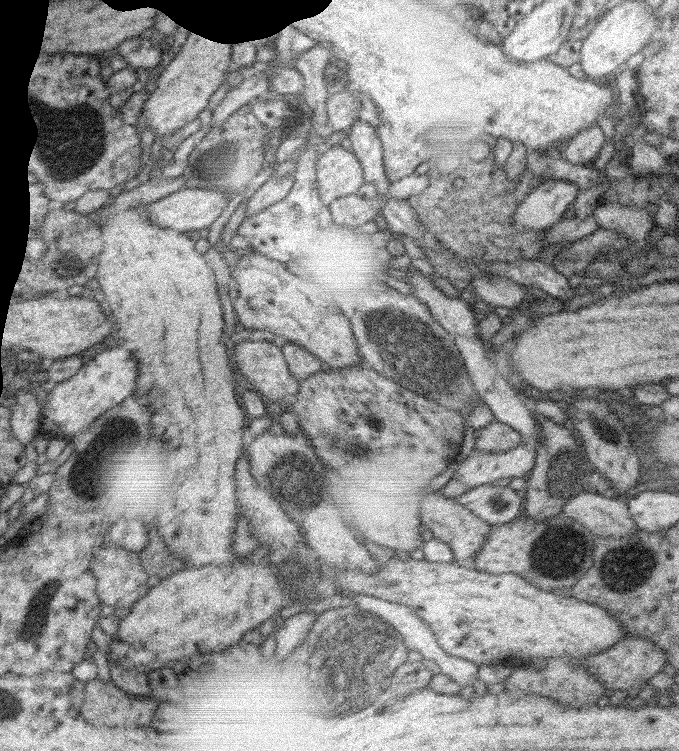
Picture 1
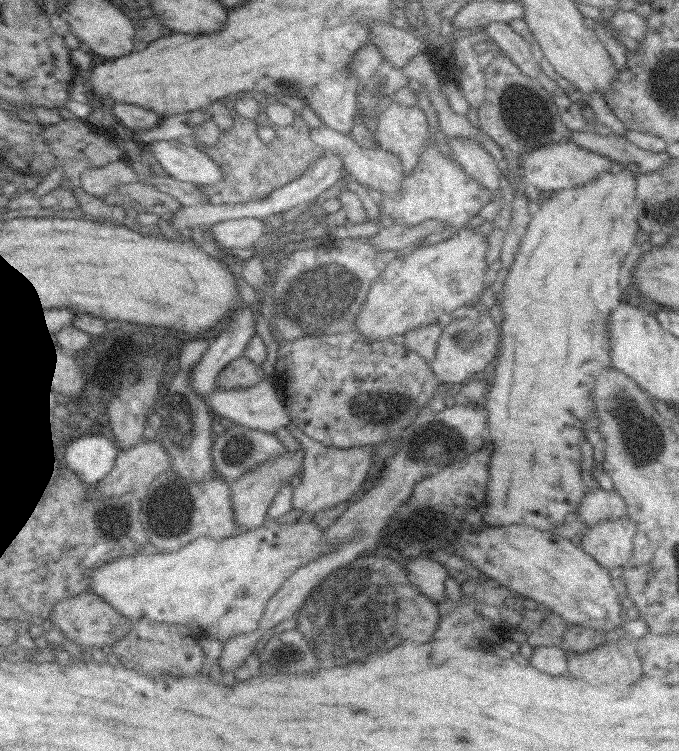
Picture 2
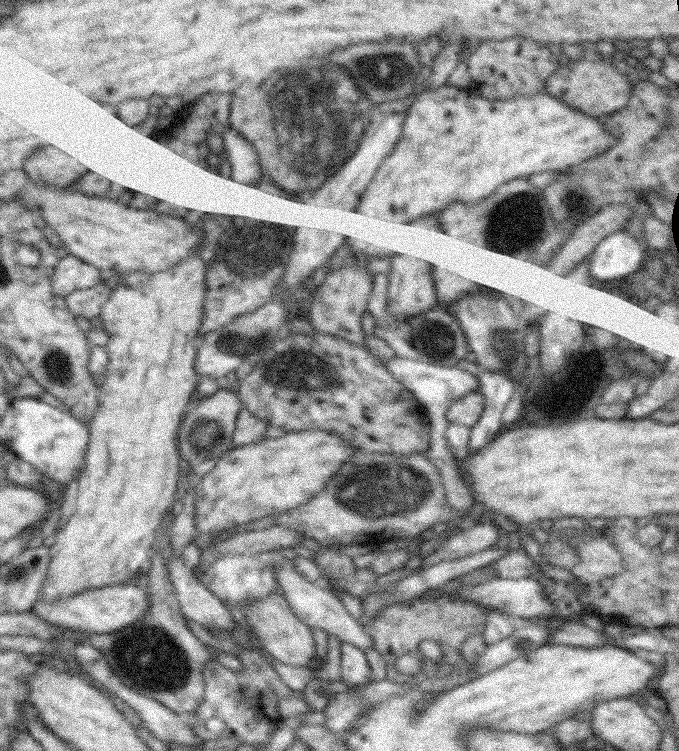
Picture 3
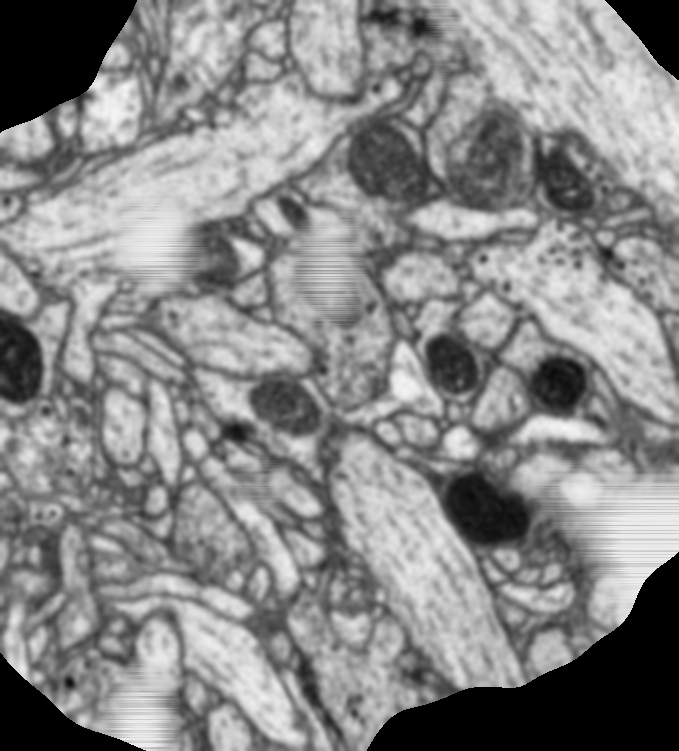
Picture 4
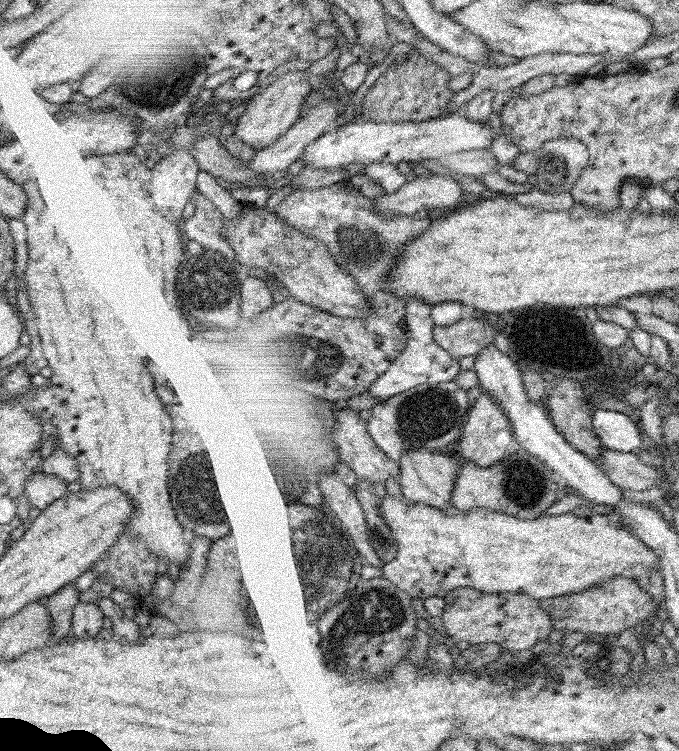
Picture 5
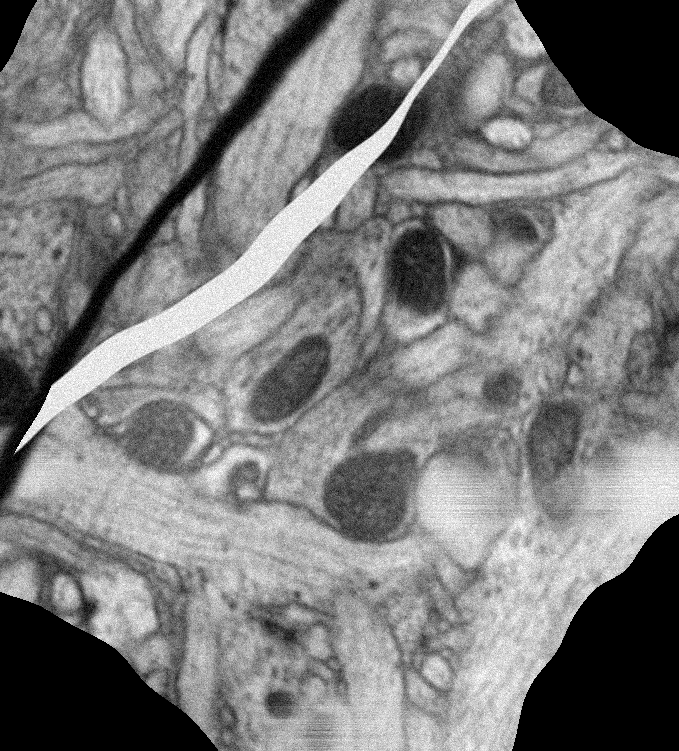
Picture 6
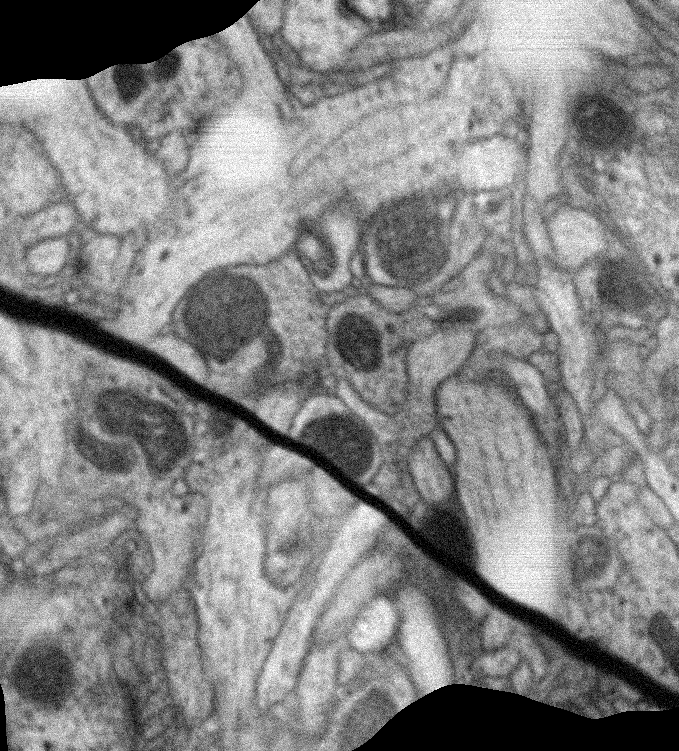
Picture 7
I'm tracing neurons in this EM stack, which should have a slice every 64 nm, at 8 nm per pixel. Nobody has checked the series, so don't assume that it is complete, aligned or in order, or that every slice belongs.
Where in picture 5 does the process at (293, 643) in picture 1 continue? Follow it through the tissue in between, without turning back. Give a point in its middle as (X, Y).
(190, 579)

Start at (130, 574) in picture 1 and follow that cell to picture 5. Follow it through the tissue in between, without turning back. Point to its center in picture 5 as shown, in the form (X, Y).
(43, 489)

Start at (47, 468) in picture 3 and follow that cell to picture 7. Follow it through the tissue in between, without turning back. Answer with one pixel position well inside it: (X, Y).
(316, 24)

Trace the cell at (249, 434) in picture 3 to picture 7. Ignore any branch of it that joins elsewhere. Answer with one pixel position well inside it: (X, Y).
(394, 300)

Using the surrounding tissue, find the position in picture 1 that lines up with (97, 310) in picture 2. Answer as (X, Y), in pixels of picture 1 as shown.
(647, 382)

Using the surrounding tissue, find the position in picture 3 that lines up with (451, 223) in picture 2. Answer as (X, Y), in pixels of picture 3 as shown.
(224, 547)

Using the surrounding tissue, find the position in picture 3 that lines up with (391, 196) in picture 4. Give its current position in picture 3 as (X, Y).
(279, 261)

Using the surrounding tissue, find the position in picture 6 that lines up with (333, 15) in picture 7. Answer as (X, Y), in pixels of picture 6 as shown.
(103, 608)

